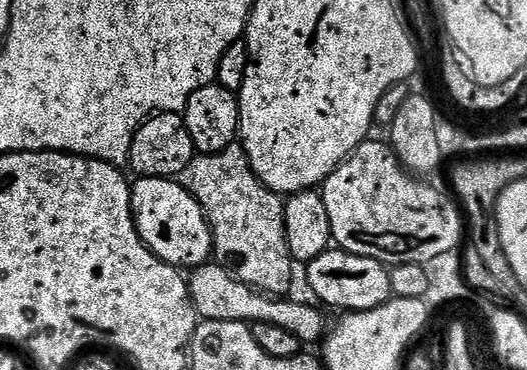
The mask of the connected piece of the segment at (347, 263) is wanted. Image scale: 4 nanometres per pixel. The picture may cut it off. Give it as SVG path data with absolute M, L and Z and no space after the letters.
M333 246L328 252L308 261L307 268L309 268L309 288L318 296L316 299L322 305L330 304L331 307L341 308L340 310L345 312L366 312L378 308L380 304L385 304L391 299L389 268L375 258L351 254Z

